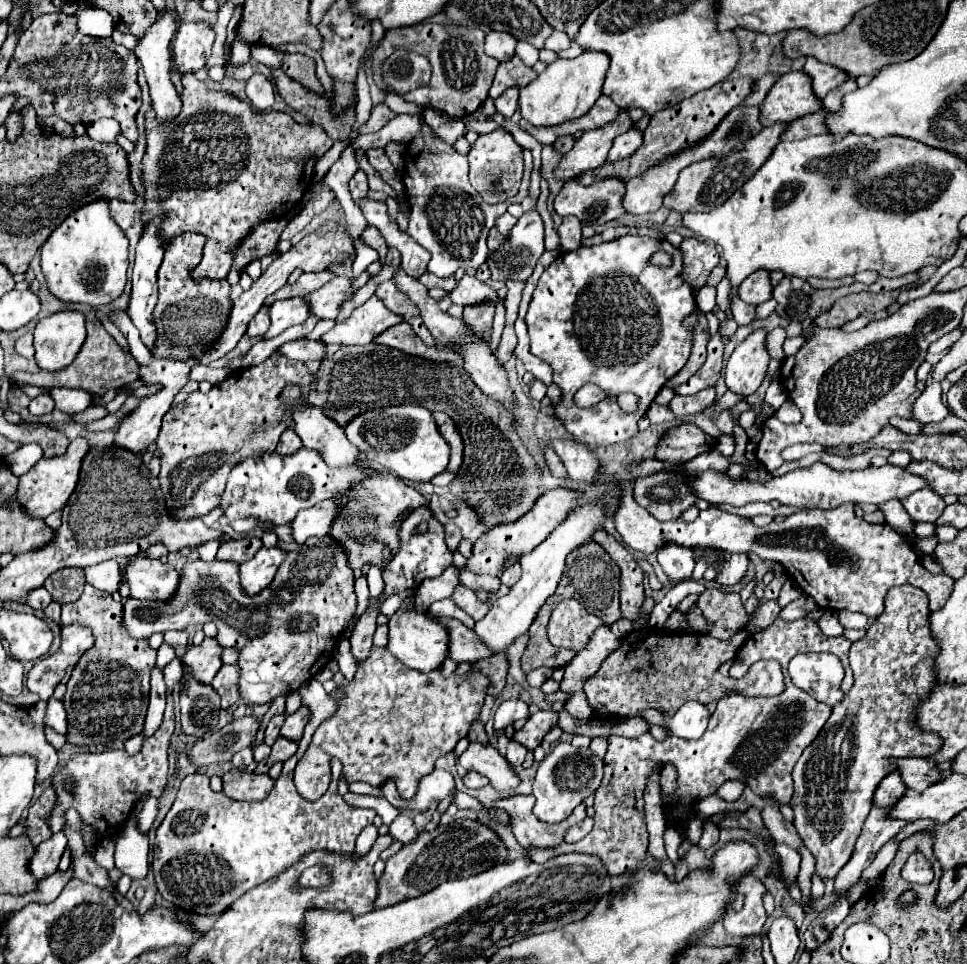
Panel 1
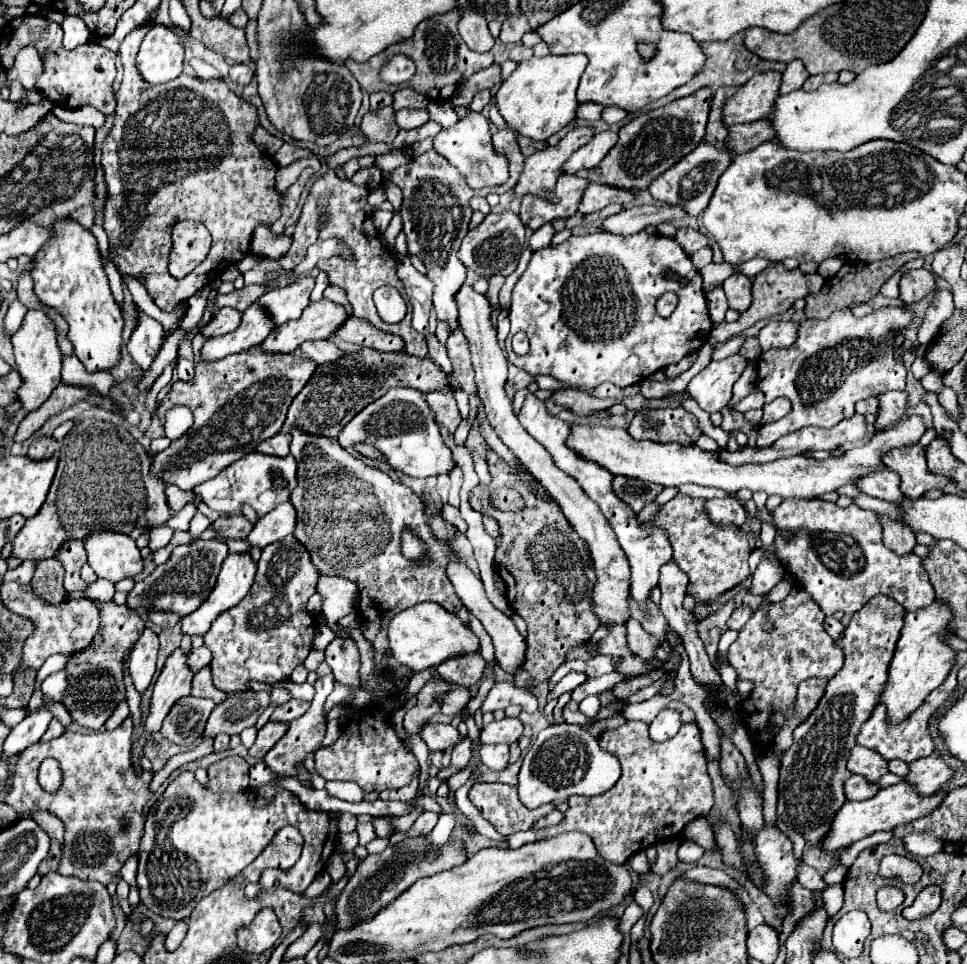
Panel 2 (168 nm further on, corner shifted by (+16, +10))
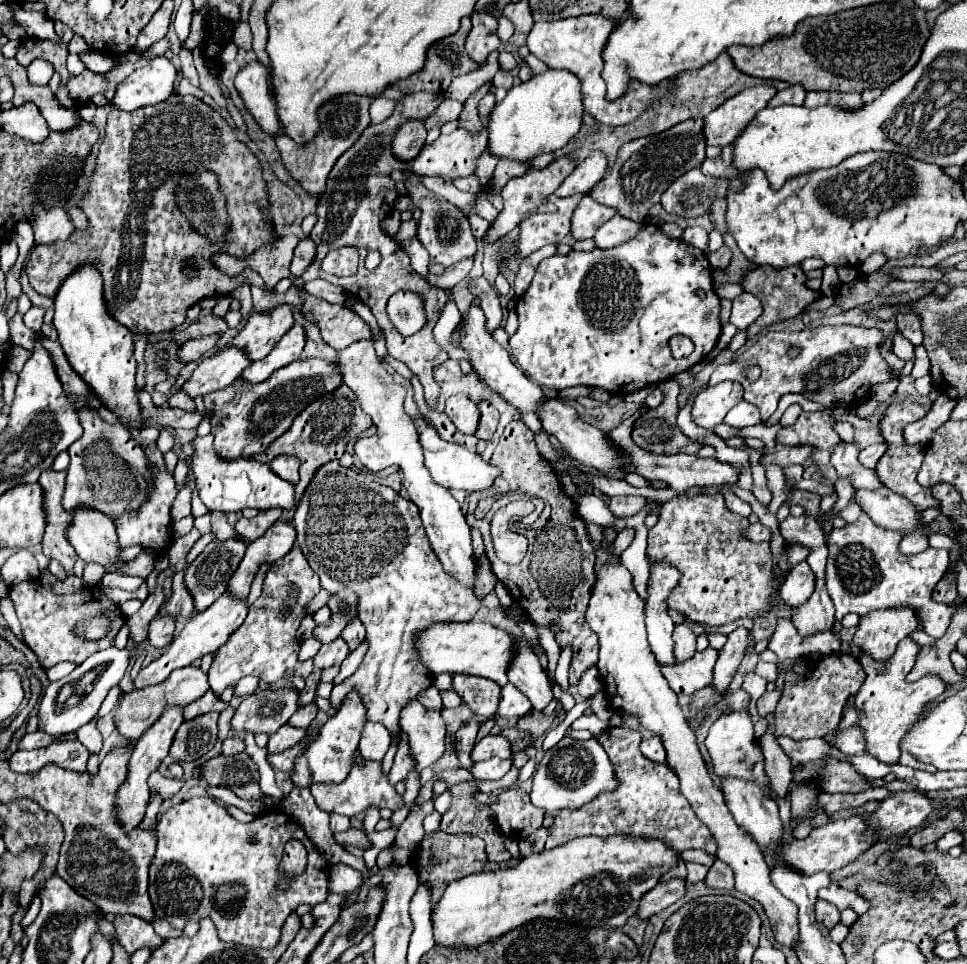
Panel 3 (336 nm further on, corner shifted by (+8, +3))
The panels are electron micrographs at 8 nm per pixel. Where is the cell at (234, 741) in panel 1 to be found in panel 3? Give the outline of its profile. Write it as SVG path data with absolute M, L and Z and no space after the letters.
M266 689L258 695L250 695L246 697L240 707L236 709L236 715L232 719L232 729L236 731L236 735L244 735L248 731L252 733L276 733L282 725L288 723L288 719L298 711L300 707L300 691L296 689Z

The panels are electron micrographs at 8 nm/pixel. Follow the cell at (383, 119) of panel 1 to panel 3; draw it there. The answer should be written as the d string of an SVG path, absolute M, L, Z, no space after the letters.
M410 121L404 123L404 127L400 127L400 131L396 133L396 139L392 143L394 155L398 155L402 161L414 161L416 155L422 151L424 143L426 143L426 125L424 121Z

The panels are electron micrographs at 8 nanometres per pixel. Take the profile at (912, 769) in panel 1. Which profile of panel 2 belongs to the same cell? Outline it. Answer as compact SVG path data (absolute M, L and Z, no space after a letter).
M854 746L848 760L848 770L852 774L862 774L868 780L878 780L888 772L888 760L884 760L884 756L880 756L878 752Z

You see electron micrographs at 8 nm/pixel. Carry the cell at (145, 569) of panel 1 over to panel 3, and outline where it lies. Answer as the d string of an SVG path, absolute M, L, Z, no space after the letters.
M76 507L66 529L66 539L84 561L106 565L108 573L116 573L120 569L122 563L114 563L120 545L114 523L108 515L100 515L100 511L92 507Z

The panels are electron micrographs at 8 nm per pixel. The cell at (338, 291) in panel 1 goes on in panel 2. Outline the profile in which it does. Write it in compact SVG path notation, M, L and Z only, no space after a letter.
M306 276L288 286L266 292L262 298L258 298L258 304L264 306L272 314L276 326L280 326L292 318L300 318L300 310L304 310L310 304L312 288L314 278Z

